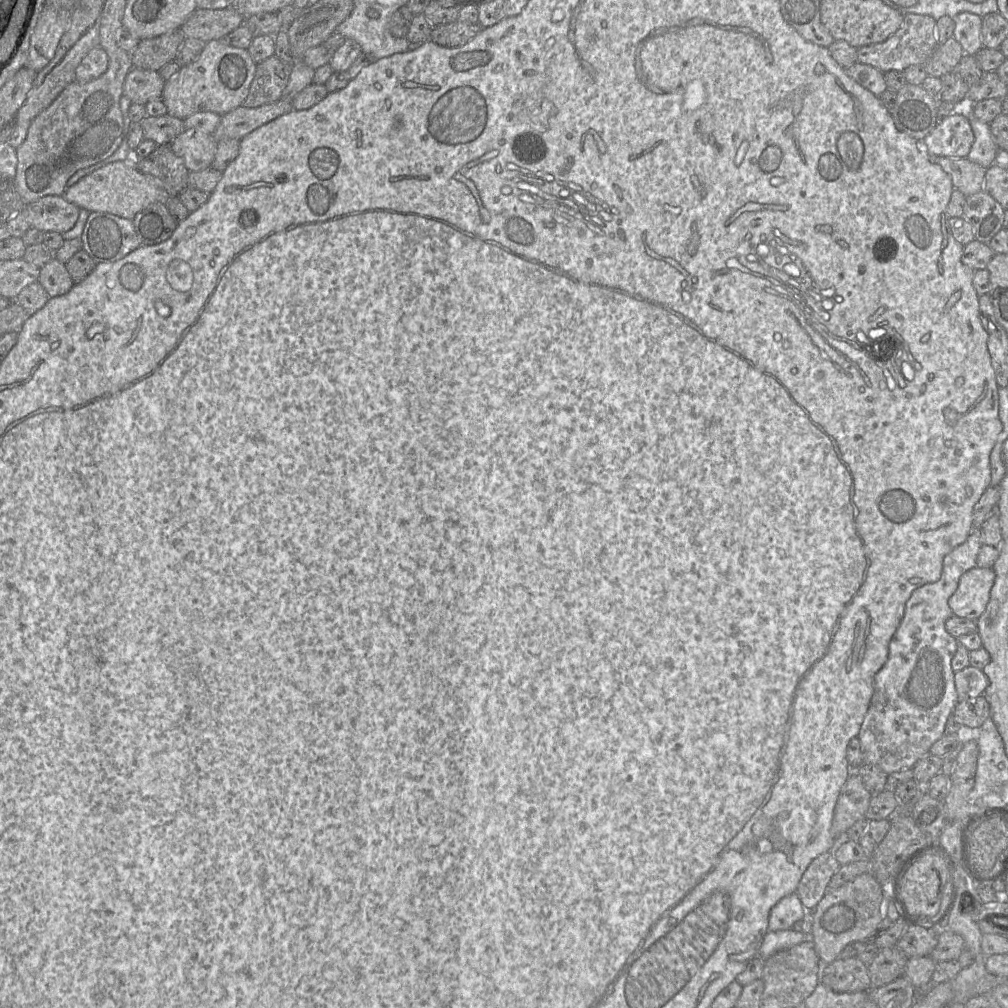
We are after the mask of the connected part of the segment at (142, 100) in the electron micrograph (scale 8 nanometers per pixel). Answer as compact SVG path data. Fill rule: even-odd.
M132 67L131 70L126 75L123 84L123 95L127 96L131 103L138 103L145 105L151 100L156 100L161 98L165 81L159 75L157 71L144 70L136 67Z

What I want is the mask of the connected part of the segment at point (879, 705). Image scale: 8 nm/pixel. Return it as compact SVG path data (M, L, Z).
M973 527L967 539L944 557L940 579L917 588L907 601L902 621L889 643L888 659L874 676L873 695L857 735L861 742L863 764L878 766L887 775L912 769L920 758L929 754L933 743L944 735L946 722L959 702L955 672L951 667L958 640L945 629L946 620L953 615L948 600L956 591L960 577L976 567L981 539L981 528Z

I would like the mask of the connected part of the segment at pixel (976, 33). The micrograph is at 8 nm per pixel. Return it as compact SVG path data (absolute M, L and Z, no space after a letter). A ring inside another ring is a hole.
M962 12L954 20L953 38L961 44L965 55L976 55L984 47L981 35L983 17Z

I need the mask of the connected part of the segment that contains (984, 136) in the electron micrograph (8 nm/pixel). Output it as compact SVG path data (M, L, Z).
M963 105L962 113L969 119L975 137L967 158L987 169L999 161L999 149L993 139L990 126L974 117L970 105Z

